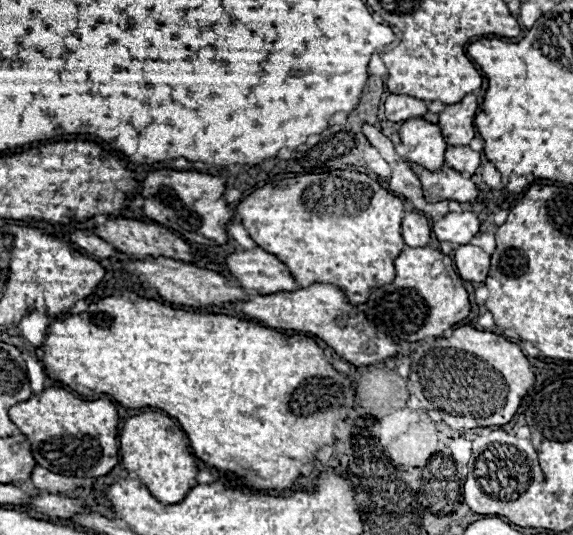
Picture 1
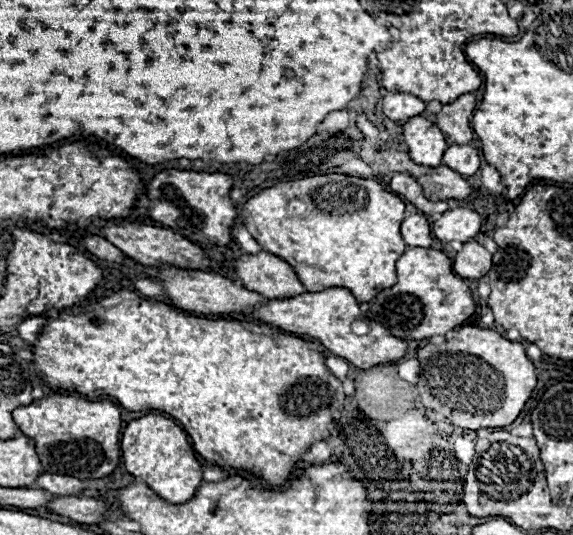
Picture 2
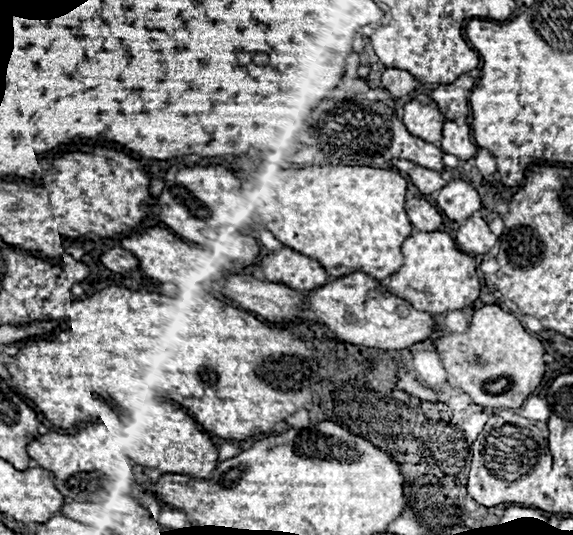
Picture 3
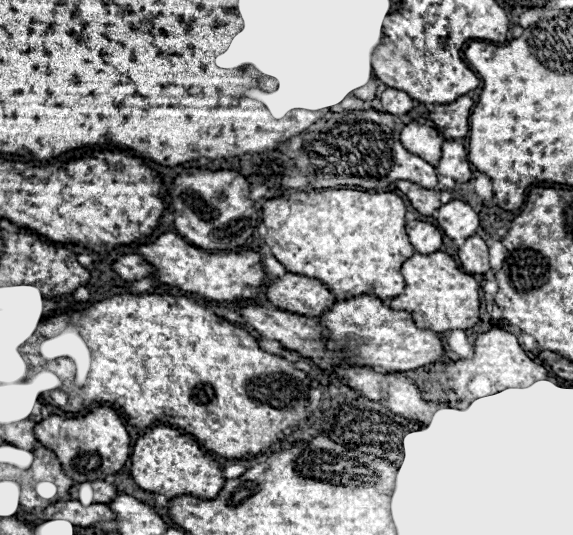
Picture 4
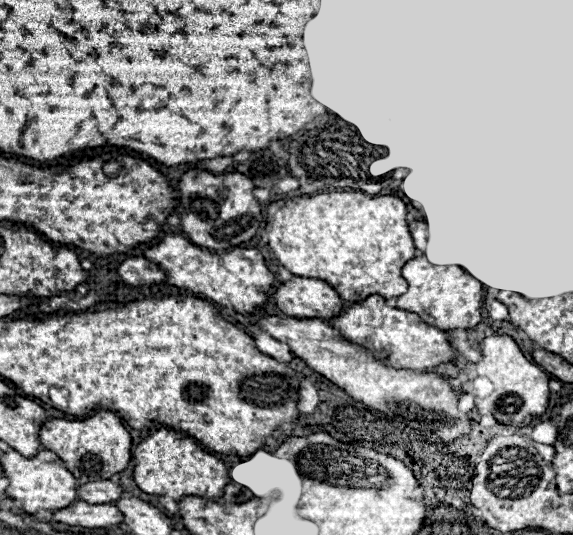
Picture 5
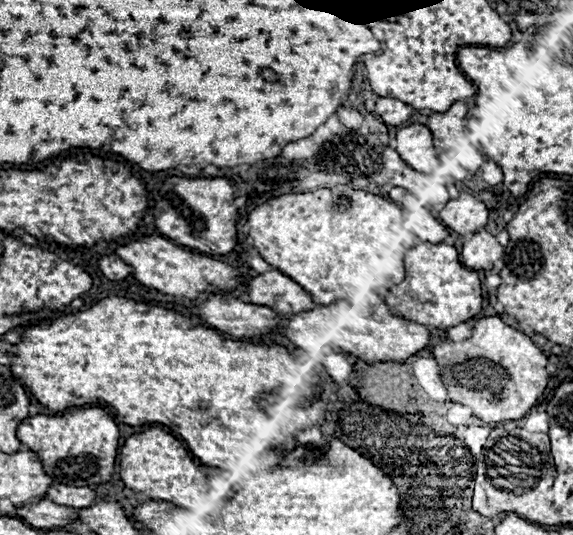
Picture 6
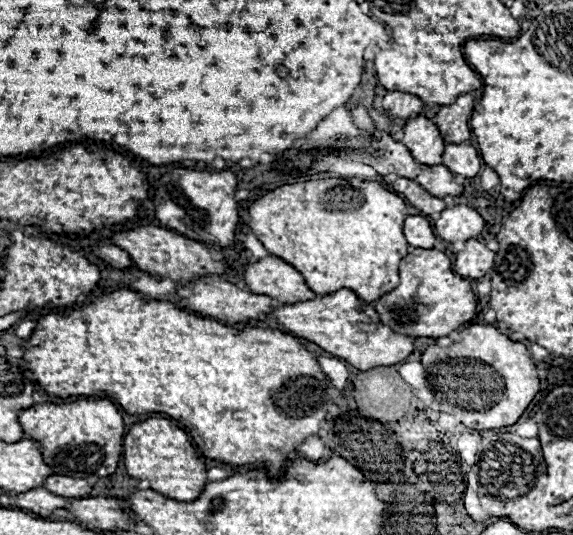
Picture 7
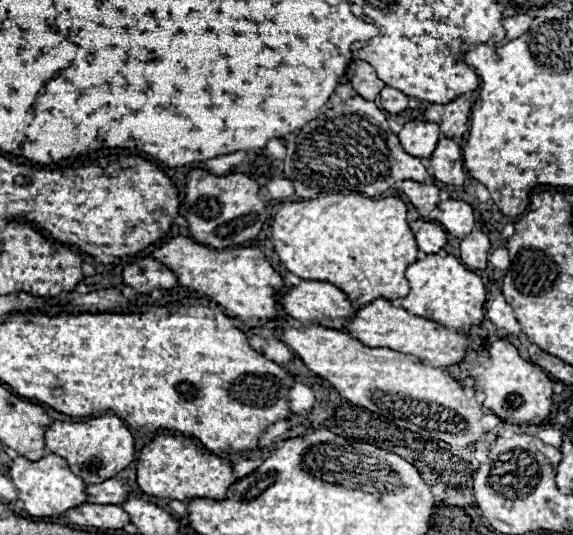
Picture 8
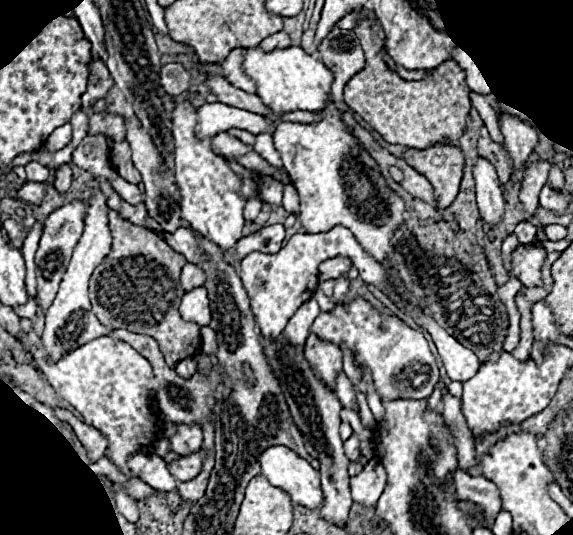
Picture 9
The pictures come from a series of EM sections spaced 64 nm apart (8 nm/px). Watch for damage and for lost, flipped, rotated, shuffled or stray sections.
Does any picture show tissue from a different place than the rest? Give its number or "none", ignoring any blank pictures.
9

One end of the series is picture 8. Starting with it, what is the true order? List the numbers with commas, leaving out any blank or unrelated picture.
8, 5, 4, 3, 6, 7, 2, 1

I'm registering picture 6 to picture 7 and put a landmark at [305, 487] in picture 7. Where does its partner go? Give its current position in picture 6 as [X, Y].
[311, 480]

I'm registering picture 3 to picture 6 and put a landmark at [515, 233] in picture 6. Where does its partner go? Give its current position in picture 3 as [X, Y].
[509, 219]

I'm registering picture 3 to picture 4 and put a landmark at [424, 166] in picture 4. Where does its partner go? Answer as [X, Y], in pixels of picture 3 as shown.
[424, 145]

